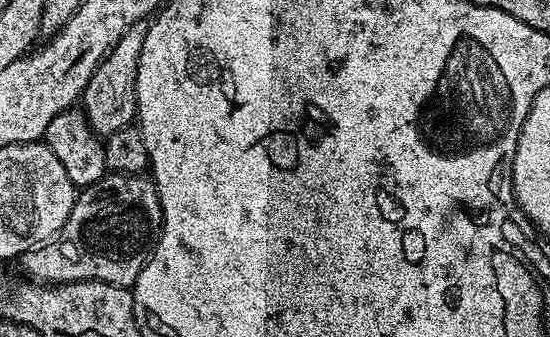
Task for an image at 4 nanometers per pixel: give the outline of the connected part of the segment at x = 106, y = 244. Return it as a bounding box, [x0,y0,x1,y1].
[22,172,162,288]

